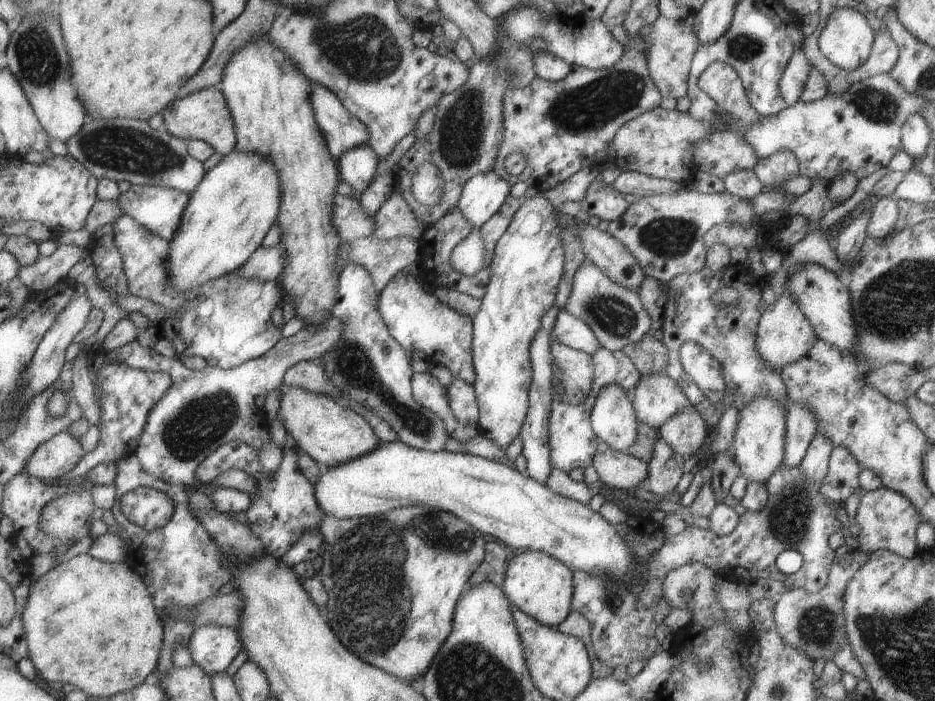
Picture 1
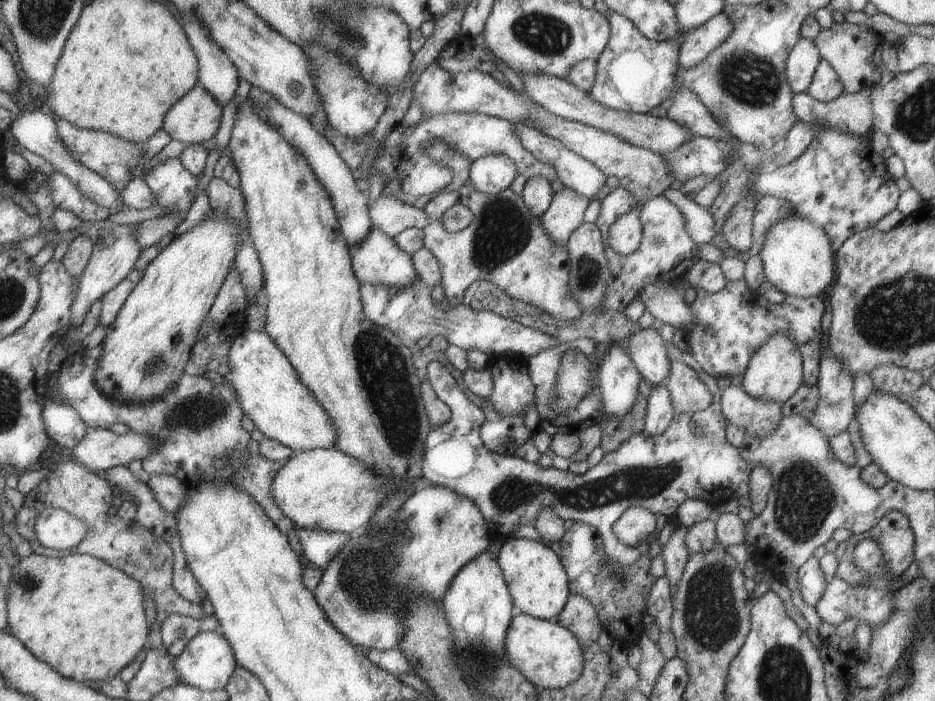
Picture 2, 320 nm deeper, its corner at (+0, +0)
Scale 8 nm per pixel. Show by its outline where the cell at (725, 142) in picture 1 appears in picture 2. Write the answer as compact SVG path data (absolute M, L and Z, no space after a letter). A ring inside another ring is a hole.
M517 73L517 76L524 84L523 91L526 92L526 95L529 95L531 100L545 108L546 111L552 112L555 116L565 120L577 121L603 132L614 134L621 140L626 140L631 146L641 147L662 155L665 151L673 150L693 136L688 129L679 126L667 117L654 117L649 113L618 111L606 107L600 102L590 99L586 92L579 90L574 84L565 79L529 73L524 75Z

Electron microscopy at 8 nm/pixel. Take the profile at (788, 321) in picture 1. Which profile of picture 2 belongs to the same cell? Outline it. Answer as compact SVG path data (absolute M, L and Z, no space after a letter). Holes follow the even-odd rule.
M775 333L751 355L742 374L740 387L751 398L773 401L781 405L803 384L802 358L796 344L784 334Z

